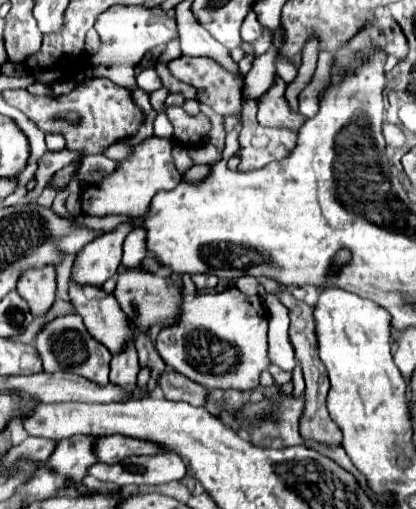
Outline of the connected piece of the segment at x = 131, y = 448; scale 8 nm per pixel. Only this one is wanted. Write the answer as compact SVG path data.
M113 434L111 438L99 438L97 440L97 458L99 462L105 464L115 464L121 458L135 456L135 454L159 454L159 452L169 452L163 450L161 446L155 446L153 442L143 442L137 438L123 438L121 434Z

